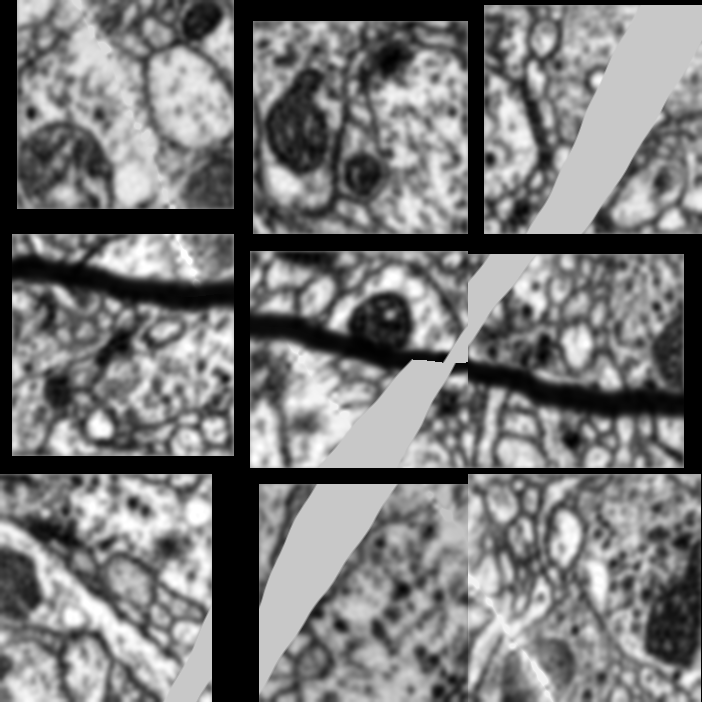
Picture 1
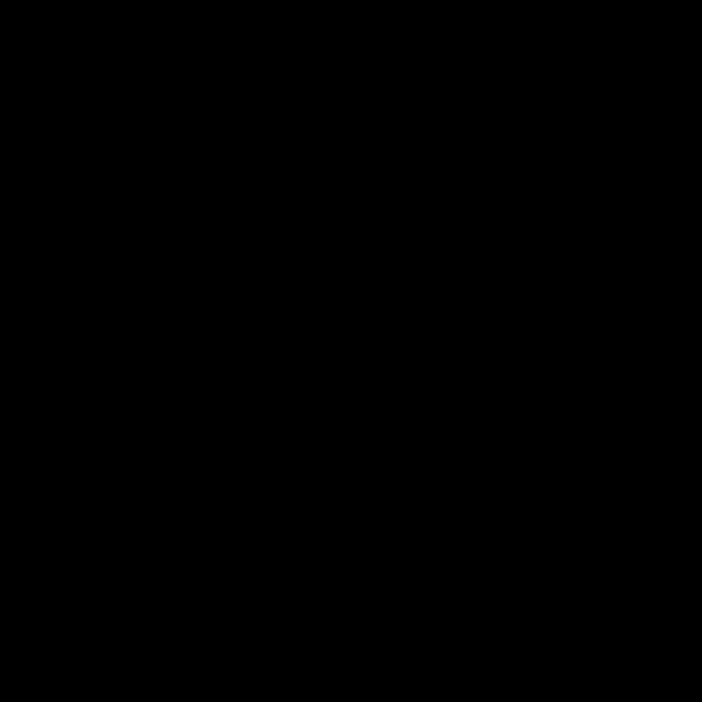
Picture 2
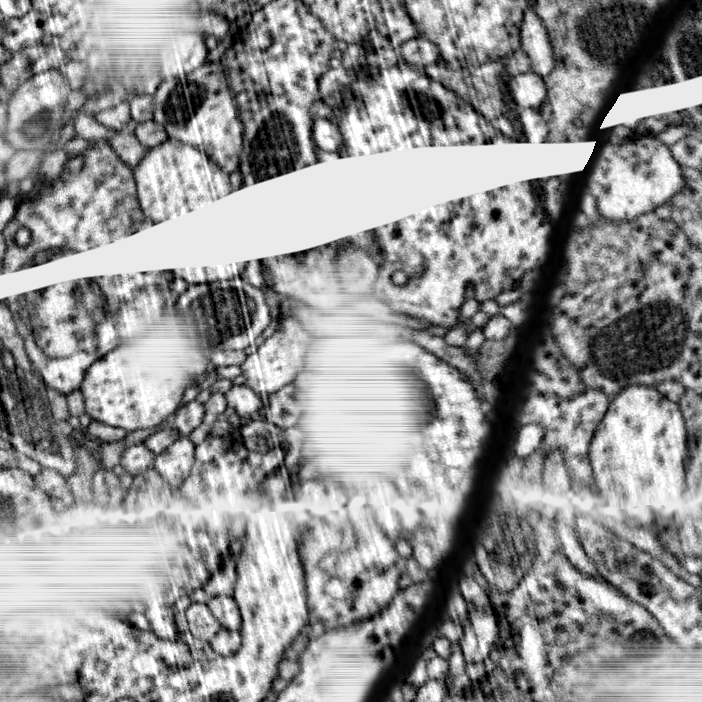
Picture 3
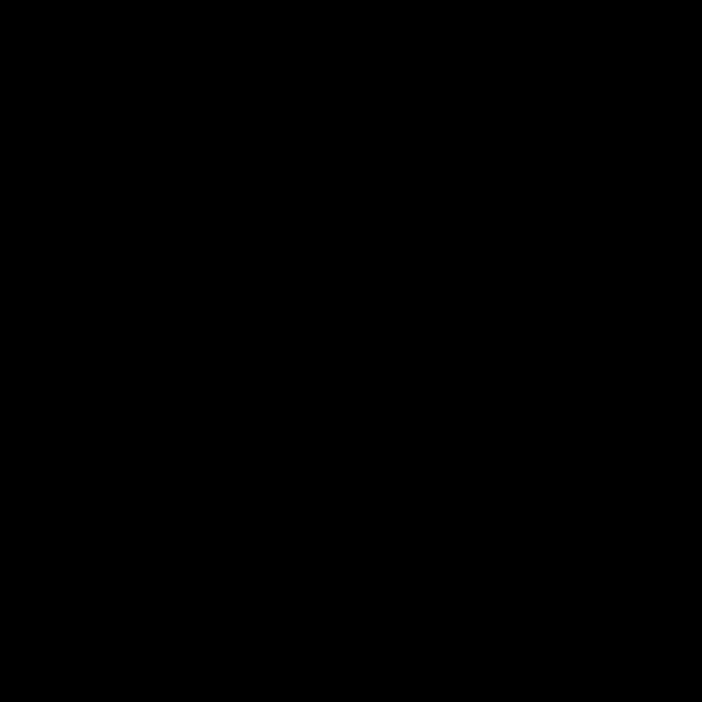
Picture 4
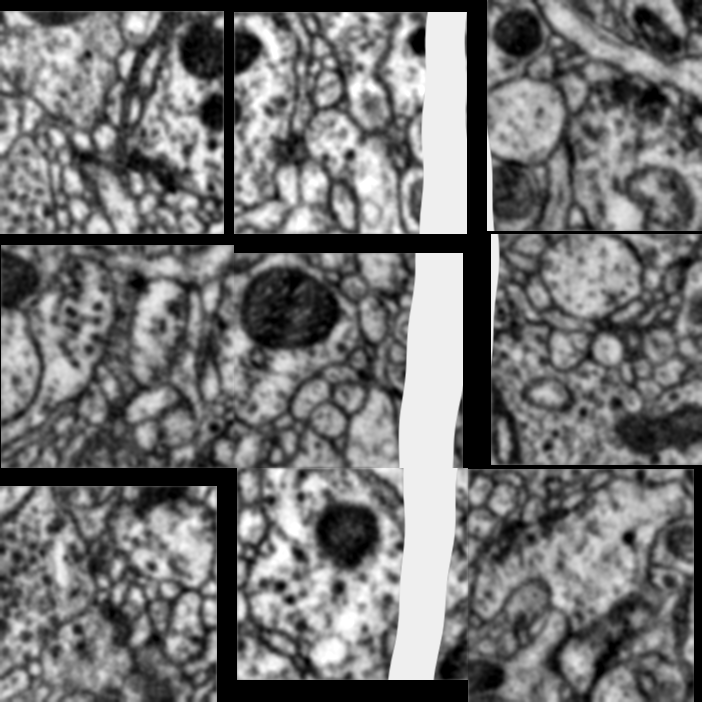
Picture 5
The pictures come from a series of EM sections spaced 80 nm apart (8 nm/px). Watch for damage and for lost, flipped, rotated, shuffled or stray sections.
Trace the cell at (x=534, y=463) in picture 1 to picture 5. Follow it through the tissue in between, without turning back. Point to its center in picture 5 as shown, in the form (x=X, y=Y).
(x=179, y=427)

